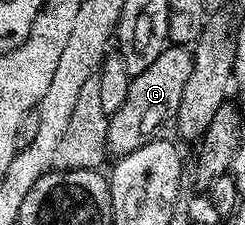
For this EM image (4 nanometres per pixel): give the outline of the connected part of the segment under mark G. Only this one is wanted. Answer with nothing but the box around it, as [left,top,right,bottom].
[106,44,194,158]

